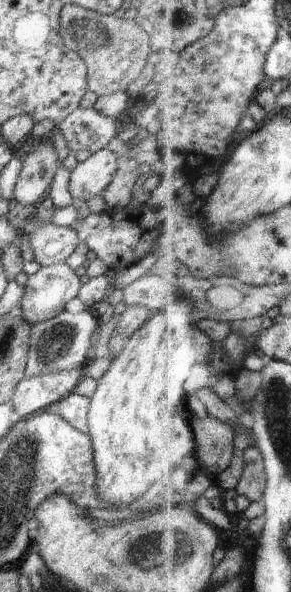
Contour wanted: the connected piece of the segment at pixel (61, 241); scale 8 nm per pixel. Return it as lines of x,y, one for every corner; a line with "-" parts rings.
33,217
24,223
21,234
29,237
35,259
41,266
65,262
80,243
78,233
72,227
43,224

